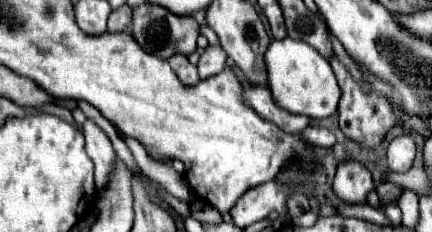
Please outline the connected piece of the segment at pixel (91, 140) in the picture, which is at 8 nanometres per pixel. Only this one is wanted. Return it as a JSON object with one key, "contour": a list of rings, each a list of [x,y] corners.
{"contour":[[[91,120],[83,124],[83,134],[85,134],[85,150],[87,156],[93,160],[95,166],[95,188],[97,192],[103,192],[109,186],[109,172],[115,164],[115,150],[111,146],[111,140],[105,136],[105,132],[95,126]]]}

